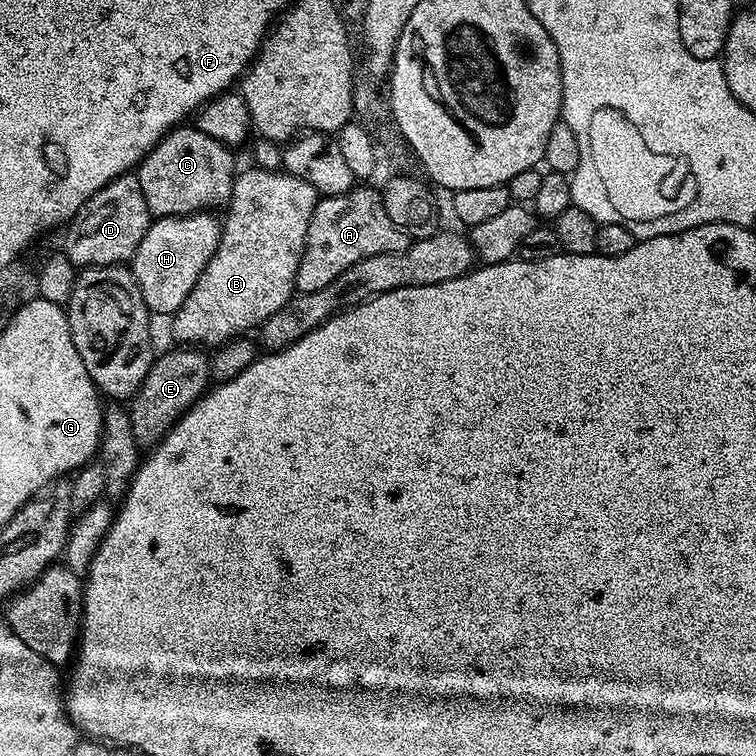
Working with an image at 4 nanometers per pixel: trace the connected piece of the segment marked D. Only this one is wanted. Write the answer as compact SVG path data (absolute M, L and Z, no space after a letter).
M139 175L119 176L105 188L98 190L98 194L90 197L84 207L72 217L66 228L68 237L64 240L63 255L68 256L70 262L80 270L107 264L124 264L131 261L153 219Z

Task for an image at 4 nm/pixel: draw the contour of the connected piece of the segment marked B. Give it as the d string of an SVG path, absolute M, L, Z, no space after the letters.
M250 166L243 172L232 181L232 199L226 205L228 217L222 220L218 250L206 262L194 290L186 294L186 302L171 317L172 332L181 345L224 344L255 324L263 325L294 295L298 262L318 194L310 182L283 170Z

